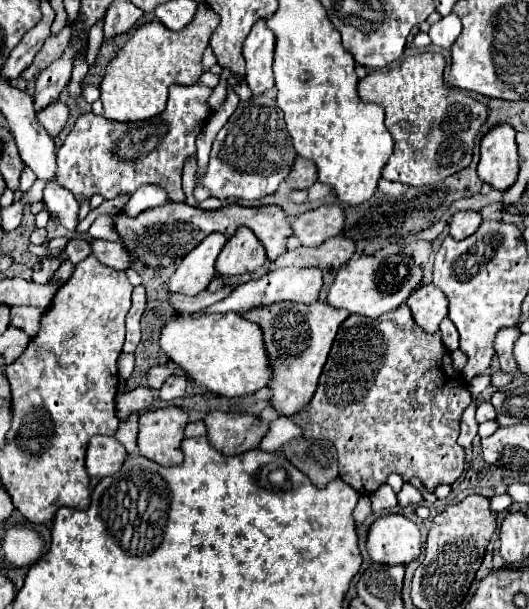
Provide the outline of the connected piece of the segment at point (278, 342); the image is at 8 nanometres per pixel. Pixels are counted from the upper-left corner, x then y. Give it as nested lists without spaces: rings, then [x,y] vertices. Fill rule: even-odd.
[[[318,300],[308,306],[302,306],[296,302],[282,302],[278,306],[272,306],[272,310],[270,306],[266,306],[264,310],[254,310],[252,314],[250,314],[250,322],[258,324],[264,334],[264,346],[266,346],[268,362],[272,368],[272,380],[268,384],[268,388],[272,390],[270,402],[274,410],[278,410],[282,416],[292,418],[294,414],[304,410],[312,400],[322,366],[326,364],[326,358],[328,358],[330,346],[334,342],[338,326],[348,318],[348,310],[330,308],[326,302]],[[300,326],[302,326],[302,332],[300,332]]]

